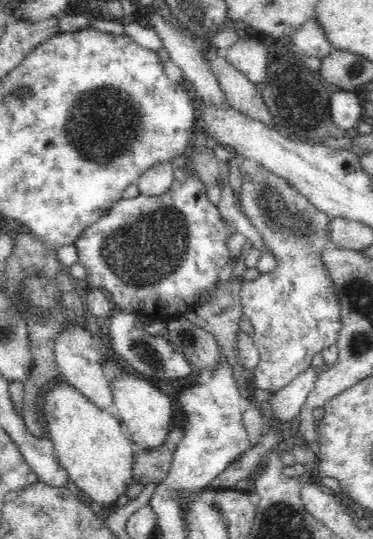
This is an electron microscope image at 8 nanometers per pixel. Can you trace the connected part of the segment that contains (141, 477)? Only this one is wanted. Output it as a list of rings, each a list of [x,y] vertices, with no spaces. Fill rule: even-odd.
[[[166,439],[158,450],[136,454],[130,484],[136,481],[144,486],[150,482],[158,485],[167,476],[175,450],[181,442],[182,439]]]

